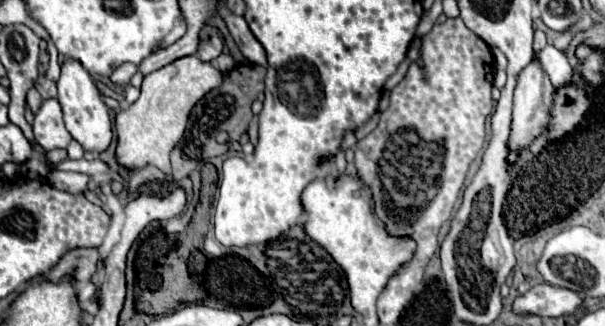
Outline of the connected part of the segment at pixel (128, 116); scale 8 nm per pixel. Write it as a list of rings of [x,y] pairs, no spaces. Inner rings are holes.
[[[184,57],[178,59],[150,75],[144,77],[142,83],[142,93],[140,99],[130,105],[126,111],[120,111],[116,115],[116,129],[118,129],[118,147],[116,147],[116,157],[118,163],[128,167],[128,169],[144,169],[148,165],[162,169],[164,173],[170,173],[170,151],[174,149],[174,145],[182,139],[184,129],[186,129],[186,121],[190,115],[190,109],[210,91],[216,89],[222,83],[222,73],[212,65],[212,63],[202,63],[198,57]]]

